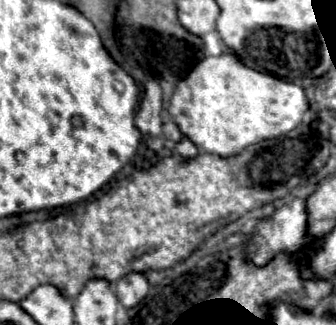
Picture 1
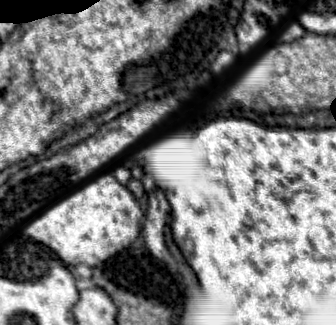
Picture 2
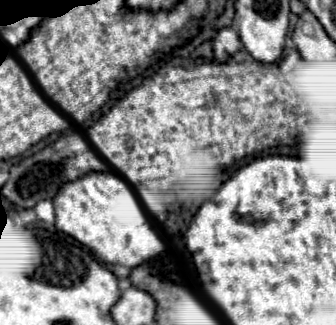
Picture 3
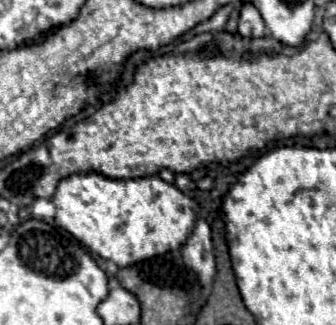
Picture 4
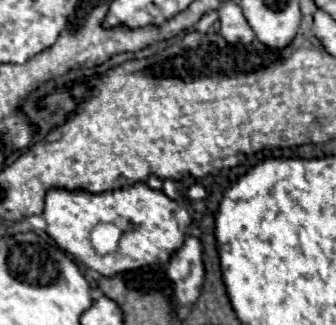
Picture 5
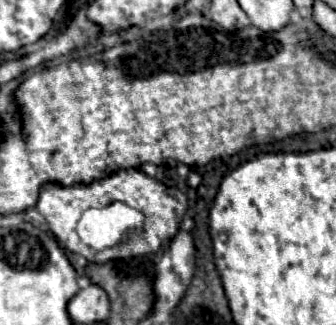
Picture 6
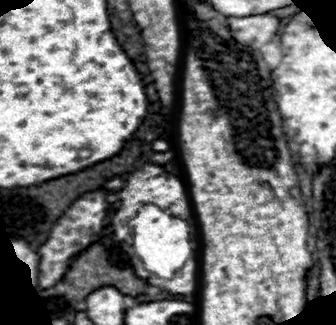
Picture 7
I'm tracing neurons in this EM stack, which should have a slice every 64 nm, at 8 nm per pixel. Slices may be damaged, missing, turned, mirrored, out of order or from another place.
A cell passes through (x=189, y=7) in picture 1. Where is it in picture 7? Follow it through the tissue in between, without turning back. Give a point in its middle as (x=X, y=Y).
(x=104, y=306)

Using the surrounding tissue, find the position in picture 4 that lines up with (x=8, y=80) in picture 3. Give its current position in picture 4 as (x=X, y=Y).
(x=10, y=73)

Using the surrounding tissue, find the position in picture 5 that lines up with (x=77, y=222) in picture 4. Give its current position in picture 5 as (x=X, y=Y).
(x=65, y=232)

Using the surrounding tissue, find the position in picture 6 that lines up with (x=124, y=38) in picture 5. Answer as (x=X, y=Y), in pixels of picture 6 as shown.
(x=117, y=26)

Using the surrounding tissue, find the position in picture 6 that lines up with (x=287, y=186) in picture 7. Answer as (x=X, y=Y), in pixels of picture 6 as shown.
(x=80, y=67)

